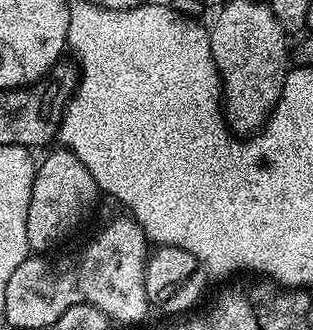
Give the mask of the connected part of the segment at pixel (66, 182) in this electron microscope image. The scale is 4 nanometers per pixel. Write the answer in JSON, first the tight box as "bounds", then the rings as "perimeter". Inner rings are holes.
{"bounds":[26,146,100,254],"perimeter":[[[63,146],[53,147],[52,150],[44,161],[36,164],[36,177],[26,214],[26,238],[29,249],[36,254],[52,250],[48,248],[54,247],[79,224],[100,194],[93,175],[77,155]]]}

